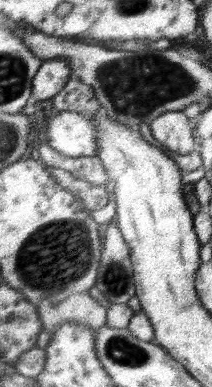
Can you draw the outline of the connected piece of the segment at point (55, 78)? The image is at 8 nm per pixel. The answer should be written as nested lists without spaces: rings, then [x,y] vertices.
[[[68,58],[43,61],[32,80],[31,104],[53,99],[72,76]]]

